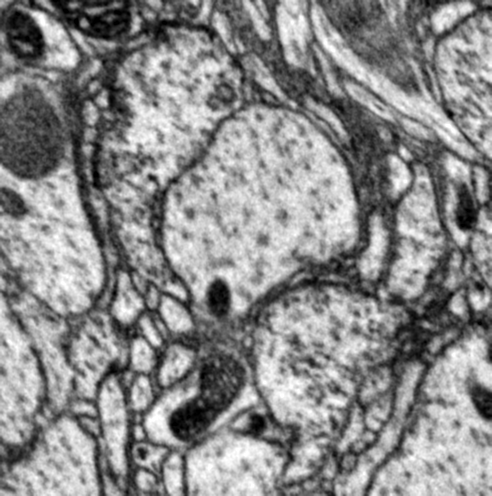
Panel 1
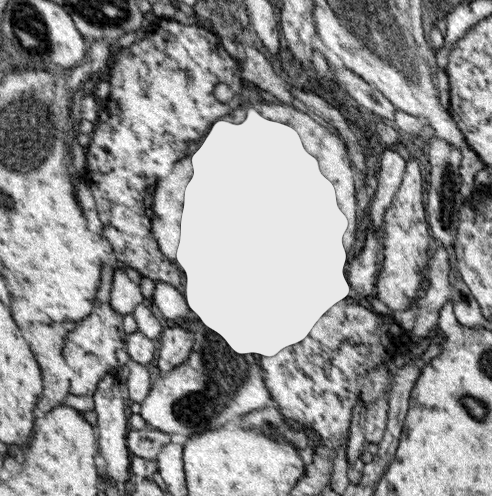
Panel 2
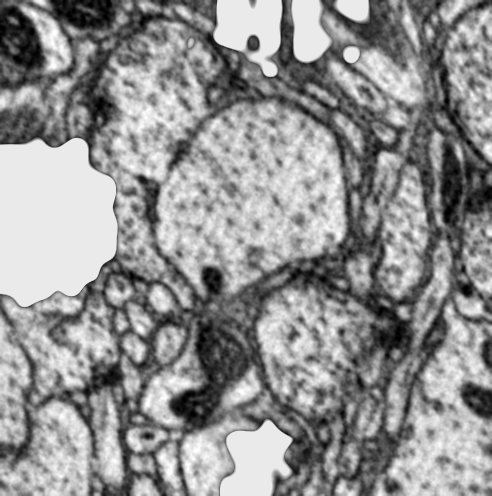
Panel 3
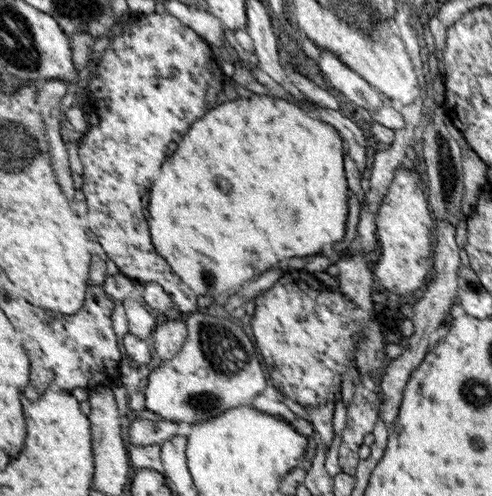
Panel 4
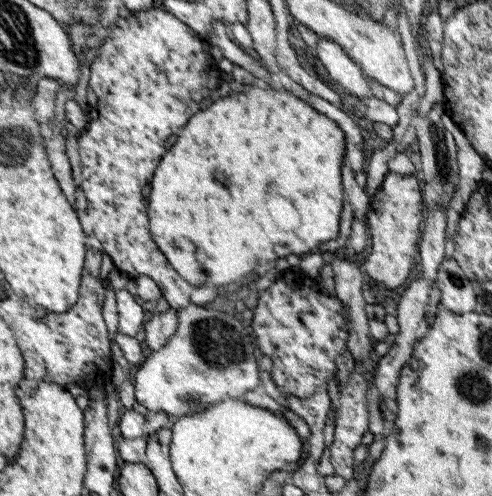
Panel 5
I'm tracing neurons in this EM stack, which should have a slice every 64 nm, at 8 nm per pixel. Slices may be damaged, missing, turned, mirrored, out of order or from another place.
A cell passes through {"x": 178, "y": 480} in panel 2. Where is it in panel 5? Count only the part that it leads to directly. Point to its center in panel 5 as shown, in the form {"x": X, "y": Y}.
{"x": 160, "y": 443}

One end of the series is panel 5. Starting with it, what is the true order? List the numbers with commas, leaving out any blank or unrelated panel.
5, 4, 3, 2, 1

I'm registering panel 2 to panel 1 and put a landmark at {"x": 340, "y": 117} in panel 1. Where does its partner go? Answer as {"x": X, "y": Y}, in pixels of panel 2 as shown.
{"x": 351, "y": 123}

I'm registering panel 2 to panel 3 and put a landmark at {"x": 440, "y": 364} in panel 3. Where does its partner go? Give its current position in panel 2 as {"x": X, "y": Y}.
{"x": 433, "y": 367}

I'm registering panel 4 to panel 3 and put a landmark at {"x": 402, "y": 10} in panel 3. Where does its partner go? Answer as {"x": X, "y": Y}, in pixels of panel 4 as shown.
{"x": 402, "y": 15}

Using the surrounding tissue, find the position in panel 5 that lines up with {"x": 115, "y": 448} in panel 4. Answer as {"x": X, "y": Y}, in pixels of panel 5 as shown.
{"x": 110, "y": 447}

